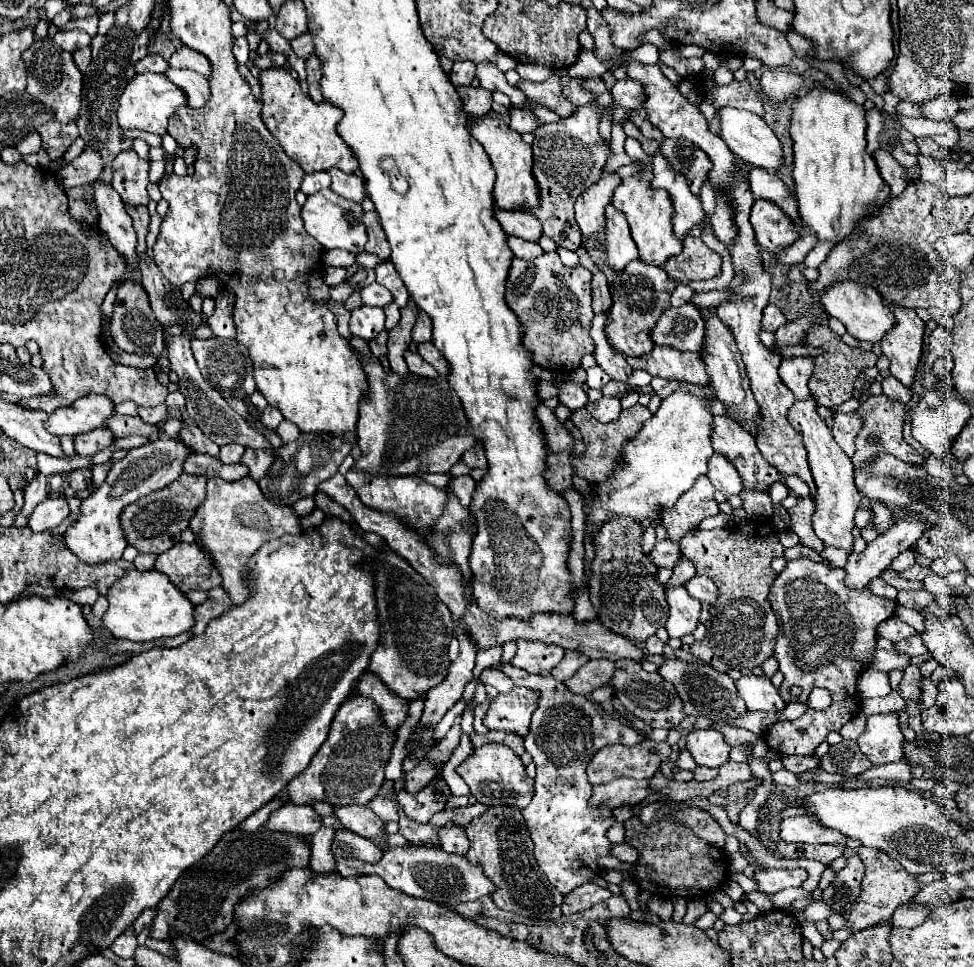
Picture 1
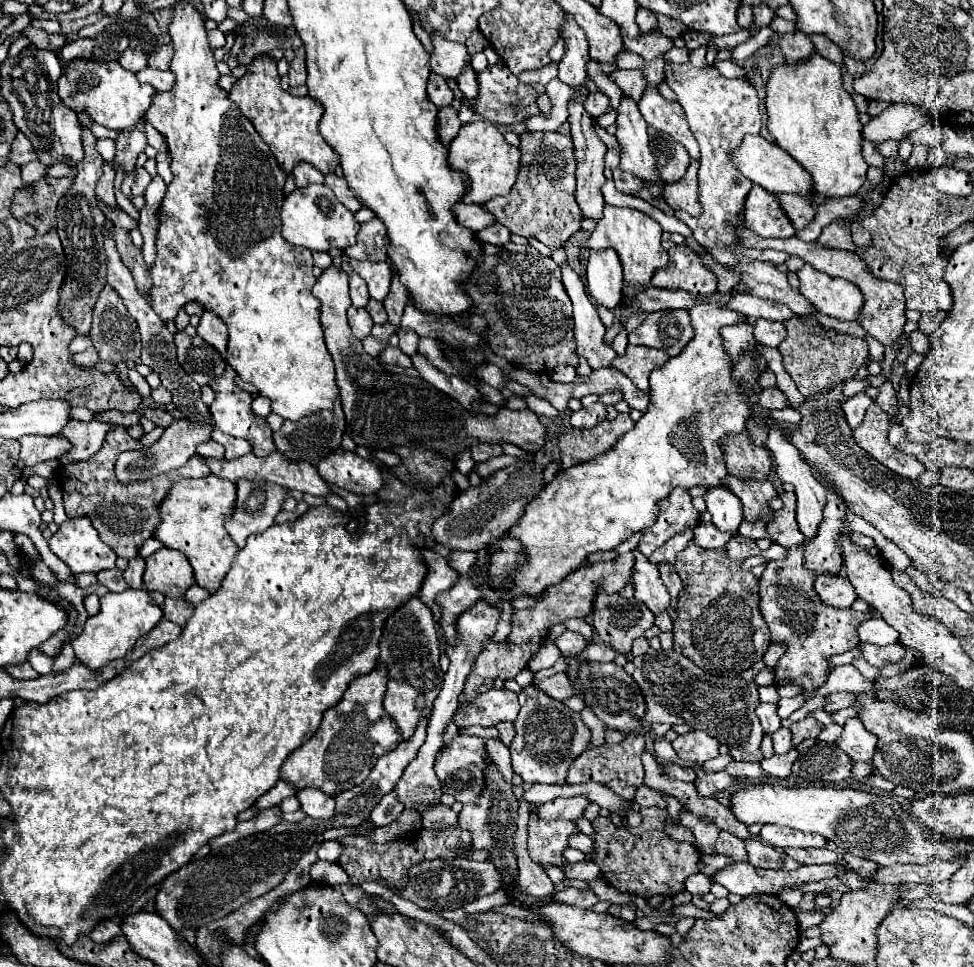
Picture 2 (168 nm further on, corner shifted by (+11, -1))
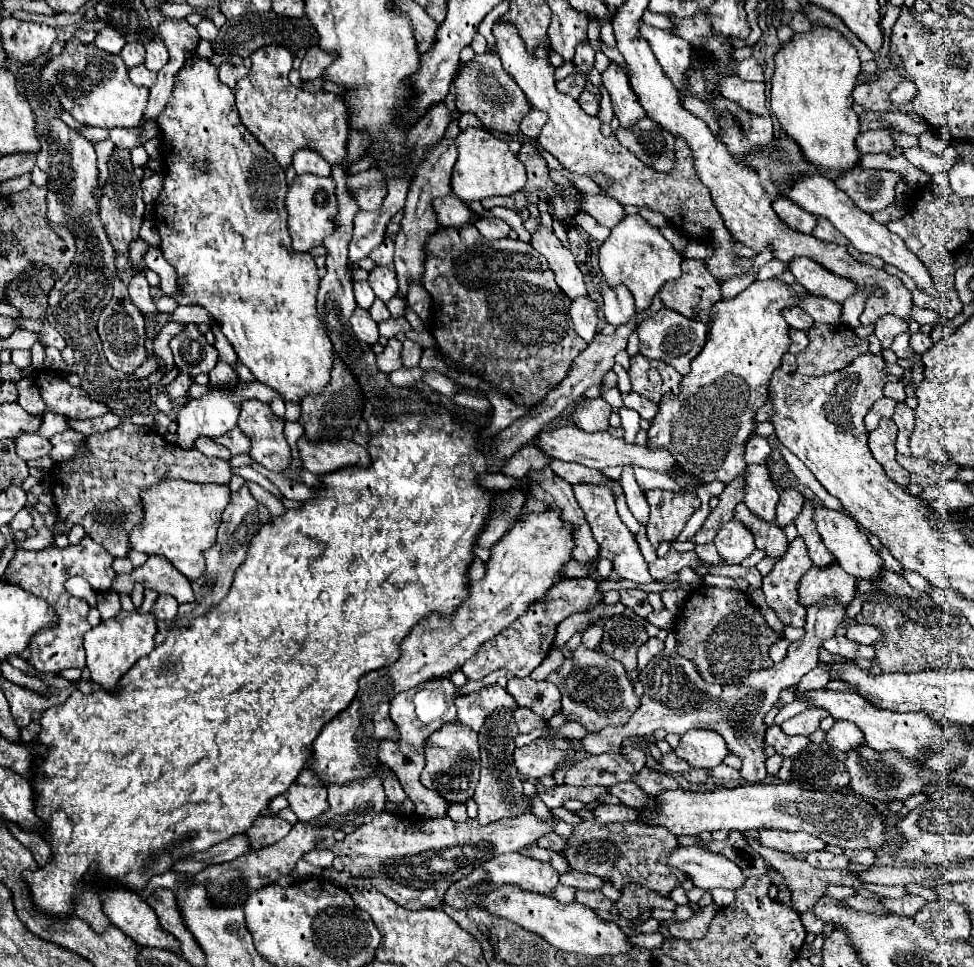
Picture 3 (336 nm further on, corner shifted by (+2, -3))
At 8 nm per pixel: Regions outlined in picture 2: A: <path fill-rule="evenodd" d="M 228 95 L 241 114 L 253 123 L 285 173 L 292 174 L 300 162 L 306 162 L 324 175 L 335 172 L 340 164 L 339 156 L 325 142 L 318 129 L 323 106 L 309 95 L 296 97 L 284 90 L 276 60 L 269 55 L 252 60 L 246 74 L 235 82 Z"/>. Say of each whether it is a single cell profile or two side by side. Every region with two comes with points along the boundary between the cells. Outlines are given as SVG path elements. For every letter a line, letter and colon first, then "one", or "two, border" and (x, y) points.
A: one

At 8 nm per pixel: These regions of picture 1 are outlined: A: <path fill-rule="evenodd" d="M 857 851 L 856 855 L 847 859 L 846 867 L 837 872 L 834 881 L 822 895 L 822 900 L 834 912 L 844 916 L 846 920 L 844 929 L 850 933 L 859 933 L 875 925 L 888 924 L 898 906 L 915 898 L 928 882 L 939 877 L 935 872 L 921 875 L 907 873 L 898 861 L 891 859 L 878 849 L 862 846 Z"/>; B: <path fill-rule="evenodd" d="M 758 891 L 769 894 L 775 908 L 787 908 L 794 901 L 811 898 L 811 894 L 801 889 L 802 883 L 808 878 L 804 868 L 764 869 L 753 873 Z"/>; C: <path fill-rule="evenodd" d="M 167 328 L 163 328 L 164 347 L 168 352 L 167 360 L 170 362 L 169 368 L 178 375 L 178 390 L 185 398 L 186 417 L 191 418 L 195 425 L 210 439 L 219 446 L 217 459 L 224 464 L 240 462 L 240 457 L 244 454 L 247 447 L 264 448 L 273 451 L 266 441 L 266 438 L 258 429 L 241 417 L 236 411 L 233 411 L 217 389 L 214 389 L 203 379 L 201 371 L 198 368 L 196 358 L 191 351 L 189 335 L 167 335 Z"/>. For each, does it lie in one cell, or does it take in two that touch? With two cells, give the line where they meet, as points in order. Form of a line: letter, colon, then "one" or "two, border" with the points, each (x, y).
A: two, border (858, 854), (864, 868), (859, 892), (843, 914)
B: two, border (800, 888), (788, 887), (769, 894)
C: two, border (219, 446), (229, 442), (237, 442), (244, 448)

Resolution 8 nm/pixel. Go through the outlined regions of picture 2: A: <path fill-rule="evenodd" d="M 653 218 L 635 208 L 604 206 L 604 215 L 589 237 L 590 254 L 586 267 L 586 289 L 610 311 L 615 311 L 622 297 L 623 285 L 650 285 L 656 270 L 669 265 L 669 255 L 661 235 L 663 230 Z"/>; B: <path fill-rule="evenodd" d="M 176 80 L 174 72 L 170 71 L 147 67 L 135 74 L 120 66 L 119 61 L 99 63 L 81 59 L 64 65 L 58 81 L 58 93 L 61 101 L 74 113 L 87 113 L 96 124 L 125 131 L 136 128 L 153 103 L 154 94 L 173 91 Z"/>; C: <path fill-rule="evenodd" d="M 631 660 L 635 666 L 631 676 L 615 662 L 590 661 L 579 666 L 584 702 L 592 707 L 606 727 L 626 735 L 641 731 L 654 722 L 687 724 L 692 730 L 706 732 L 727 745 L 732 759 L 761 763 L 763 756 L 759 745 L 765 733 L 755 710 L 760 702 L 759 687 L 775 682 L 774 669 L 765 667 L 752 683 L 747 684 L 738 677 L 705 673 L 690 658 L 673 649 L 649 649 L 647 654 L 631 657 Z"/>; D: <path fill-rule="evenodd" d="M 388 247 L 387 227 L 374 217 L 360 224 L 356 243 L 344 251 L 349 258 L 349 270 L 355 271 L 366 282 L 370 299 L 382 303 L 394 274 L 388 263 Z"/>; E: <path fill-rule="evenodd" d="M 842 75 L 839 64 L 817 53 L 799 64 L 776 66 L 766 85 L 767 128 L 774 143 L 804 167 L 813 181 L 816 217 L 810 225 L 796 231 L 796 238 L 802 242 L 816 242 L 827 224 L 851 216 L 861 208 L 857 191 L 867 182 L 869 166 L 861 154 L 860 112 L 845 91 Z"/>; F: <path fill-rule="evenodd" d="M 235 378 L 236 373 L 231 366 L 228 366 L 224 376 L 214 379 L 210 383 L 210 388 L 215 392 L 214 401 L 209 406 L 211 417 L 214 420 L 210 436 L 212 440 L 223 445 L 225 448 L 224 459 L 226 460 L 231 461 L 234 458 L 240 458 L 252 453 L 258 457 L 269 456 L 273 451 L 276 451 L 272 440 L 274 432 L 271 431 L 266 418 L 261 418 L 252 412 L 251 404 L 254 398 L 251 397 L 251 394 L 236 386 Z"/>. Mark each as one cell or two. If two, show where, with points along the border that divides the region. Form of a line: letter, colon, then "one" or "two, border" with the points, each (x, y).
A: two, border (590, 249), (613, 248), (615, 250), (620, 260), (624, 284)
B: two, border (136, 74), (138, 81), (149, 84), (156, 91)
C: two, border (632, 674), (633, 680), (644, 696), (645, 710), (641, 721), (645, 725)
D: two, border (349, 259), (368, 260), (387, 261)
E: two, border (856, 195), (821, 198), (817, 202)
F: two, border (213, 427), (215, 426), (227, 434), (242, 437), (250, 445), (252, 452)

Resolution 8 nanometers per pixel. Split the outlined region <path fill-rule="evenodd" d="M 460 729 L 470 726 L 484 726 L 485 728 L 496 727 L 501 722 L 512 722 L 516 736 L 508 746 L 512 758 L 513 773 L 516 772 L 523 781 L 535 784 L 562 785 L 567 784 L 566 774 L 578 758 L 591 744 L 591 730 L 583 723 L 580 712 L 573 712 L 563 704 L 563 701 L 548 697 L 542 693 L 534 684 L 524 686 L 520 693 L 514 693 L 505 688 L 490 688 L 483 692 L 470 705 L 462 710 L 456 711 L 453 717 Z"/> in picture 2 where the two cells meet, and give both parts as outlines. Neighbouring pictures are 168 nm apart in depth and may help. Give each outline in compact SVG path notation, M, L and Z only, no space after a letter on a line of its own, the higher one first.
M534 684L524 686L518 693L520 709L517 719L514 721L516 736L508 746L512 758L513 773L516 772L523 781L535 784L562 785L567 784L566 774L578 758L591 744L591 730L583 723L580 712L573 712L563 704L563 701L548 697Z
M490 688L470 705L456 711L453 719L460 729L470 726L491 728L501 722L514 723L519 709L518 693L505 688Z

